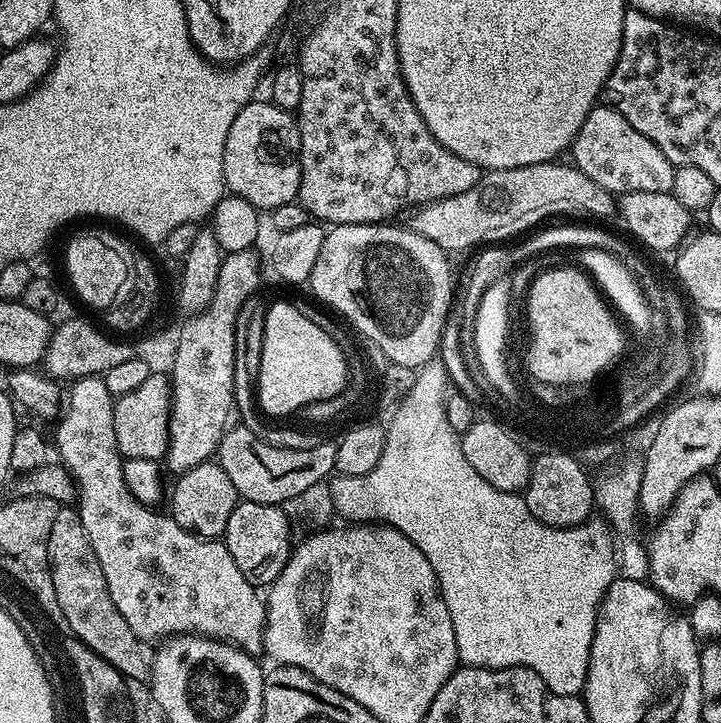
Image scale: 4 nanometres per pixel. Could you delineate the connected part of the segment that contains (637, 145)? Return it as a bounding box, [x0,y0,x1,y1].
[570,106,676,194]

